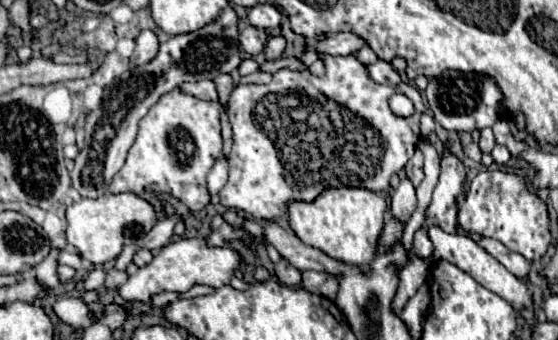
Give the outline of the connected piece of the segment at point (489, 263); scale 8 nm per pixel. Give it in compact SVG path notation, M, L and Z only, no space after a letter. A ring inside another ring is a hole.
M431 227L429 229L429 237L433 239L437 259L447 259L451 263L457 263L457 267L461 267L465 273L469 273L477 283L481 283L489 291L497 293L499 297L503 297L515 309L525 309L525 307L531 307L533 305L529 287L521 279L517 279L513 273L509 273L495 257L491 257L483 247L479 247L469 235L461 235L461 233L449 235L449 233L441 231L439 227Z

